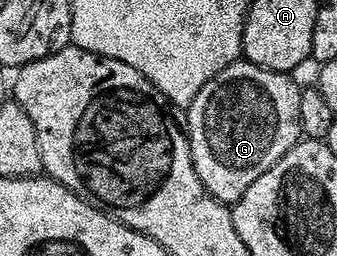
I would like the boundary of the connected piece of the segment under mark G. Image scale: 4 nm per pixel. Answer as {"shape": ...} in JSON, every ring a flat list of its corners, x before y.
{"shape":[[236,61,205,81,197,97,193,97,185,109,185,130,193,169,197,169,201,185,205,185,205,189,218,203,235,204,241,193,245,193,245,189,249,189,249,185,253,185,253,181,257,181,265,169,277,165,277,161,281,161,281,157,285,157,285,153,289,153,289,149,299,142,303,135,299,96,301,87,291,78,290,74,281,71,270,71,255,63]]}

